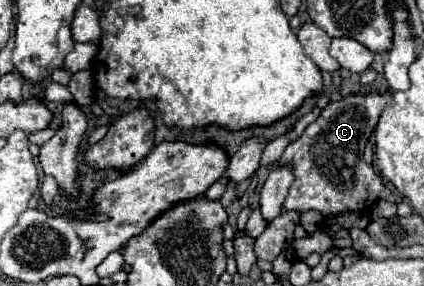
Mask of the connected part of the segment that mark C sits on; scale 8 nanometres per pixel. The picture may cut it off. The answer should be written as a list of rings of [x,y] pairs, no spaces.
[[[368,92],[368,94],[348,94],[338,102],[330,102],[318,116],[316,122],[312,122],[300,138],[296,138],[294,142],[290,142],[284,150],[284,154],[280,156],[280,164],[292,164],[294,166],[294,184],[290,186],[290,194],[284,202],[284,210],[298,210],[298,212],[306,212],[306,210],[318,210],[324,214],[324,218],[332,218],[340,212],[348,212],[348,210],[366,210],[370,208],[376,200],[384,198],[394,202],[392,192],[386,188],[384,180],[380,178],[380,174],[364,162],[364,146],[370,140],[370,134],[374,132],[374,128],[378,126],[380,114],[382,110],[392,102],[392,92]]]

